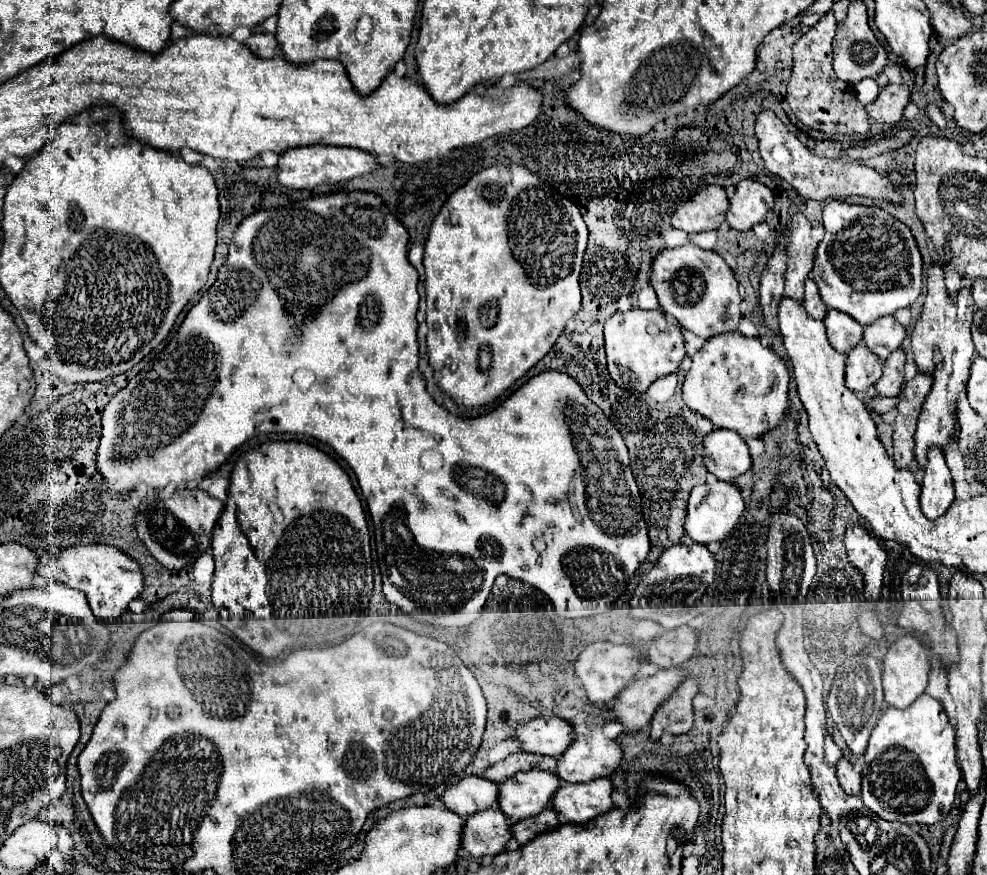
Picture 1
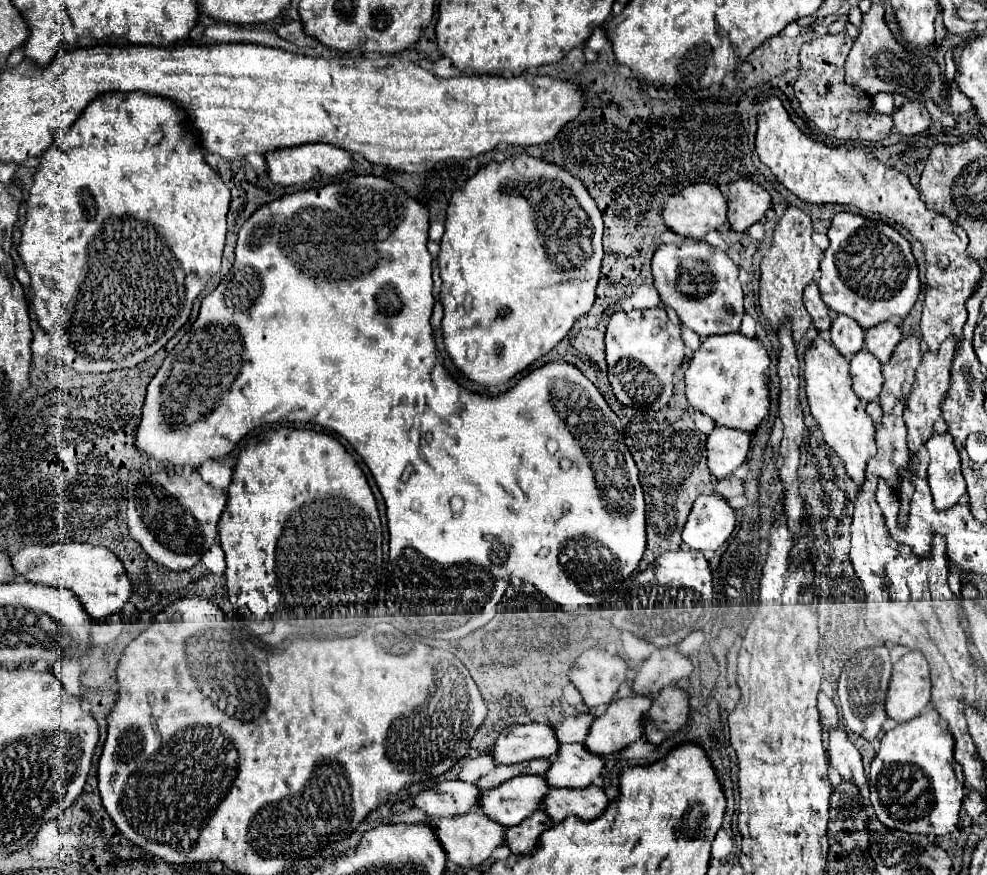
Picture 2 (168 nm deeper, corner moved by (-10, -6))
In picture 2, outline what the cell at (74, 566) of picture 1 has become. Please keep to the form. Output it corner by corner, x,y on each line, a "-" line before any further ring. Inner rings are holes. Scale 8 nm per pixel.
52,544
52,546
24,546
16,554
10,554
16,572
34,584
46,584
72,590
82,602
84,610
94,620
118,614
130,600
132,586
120,558
102,546
92,544

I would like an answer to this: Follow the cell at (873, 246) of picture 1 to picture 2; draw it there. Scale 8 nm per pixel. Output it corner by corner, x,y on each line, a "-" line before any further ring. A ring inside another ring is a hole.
838,212
828,230
830,248
820,262
820,296
836,312
854,318
864,330
890,318
904,318
920,296
918,264
910,242
890,224

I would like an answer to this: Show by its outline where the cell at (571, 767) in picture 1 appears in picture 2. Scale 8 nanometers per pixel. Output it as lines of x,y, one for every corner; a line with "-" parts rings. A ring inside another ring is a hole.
562,744
546,780
552,788
586,788
602,776
602,770
604,758
600,754
590,754
584,744

